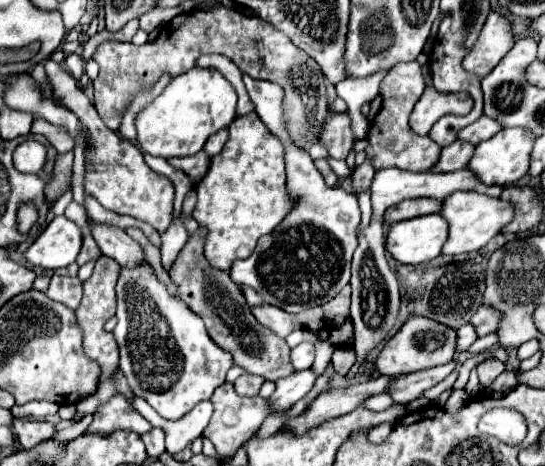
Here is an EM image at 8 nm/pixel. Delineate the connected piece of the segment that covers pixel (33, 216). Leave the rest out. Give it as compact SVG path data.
M27 201L27 203L19 205L19 209L17 209L17 229L19 229L19 233L27 235L37 219L38 210L33 201Z

